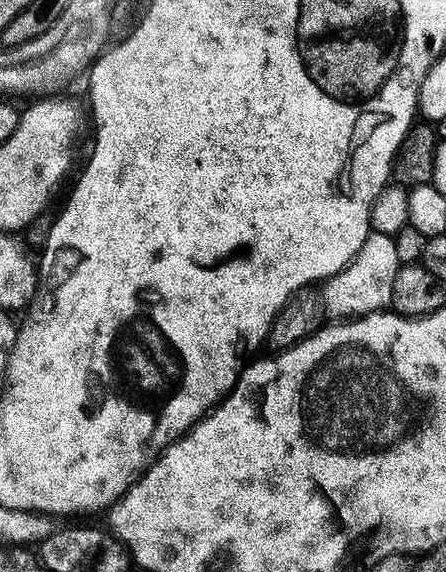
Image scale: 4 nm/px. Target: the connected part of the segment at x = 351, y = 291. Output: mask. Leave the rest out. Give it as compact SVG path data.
M371 234L353 262L325 282L322 292L327 314L334 319L351 319L387 310L393 304L396 273L401 266L393 236Z

